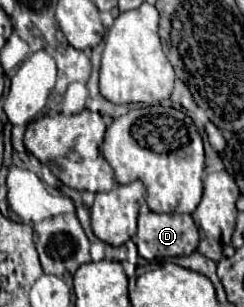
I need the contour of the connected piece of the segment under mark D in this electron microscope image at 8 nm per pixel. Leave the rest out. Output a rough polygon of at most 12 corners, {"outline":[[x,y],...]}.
{"outline":[[144,209],[134,243],[146,261],[190,255],[190,215]]}

